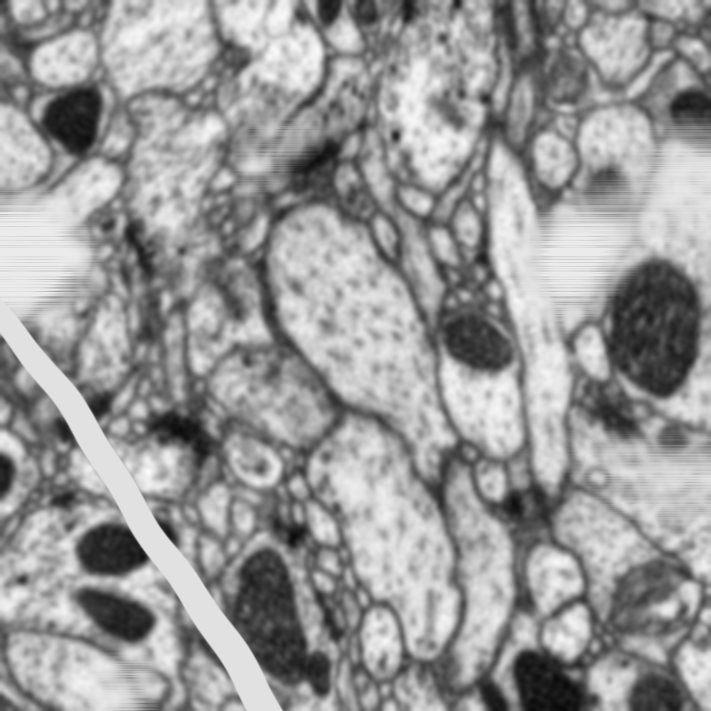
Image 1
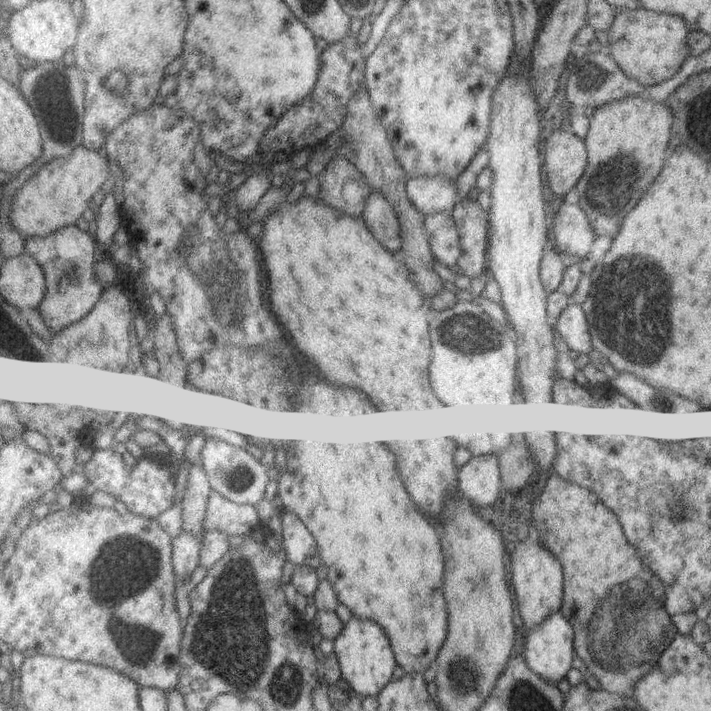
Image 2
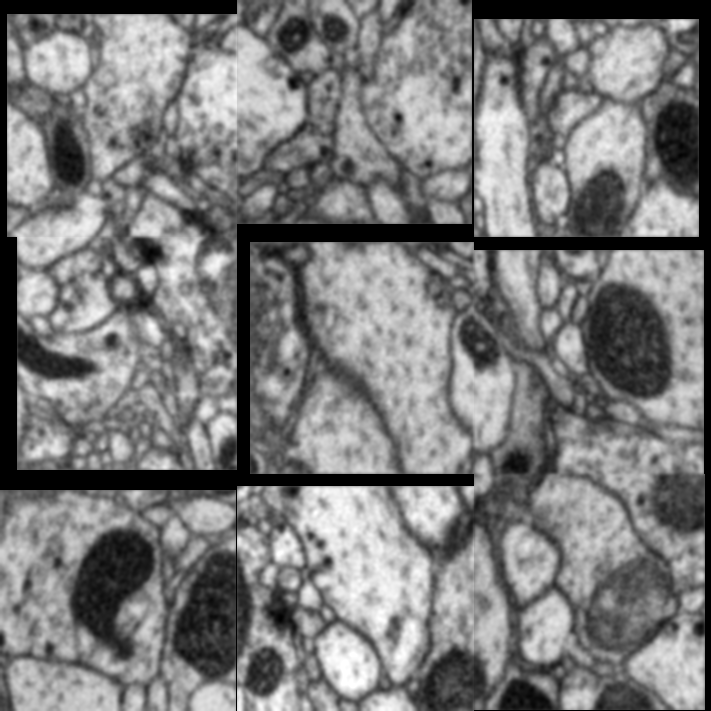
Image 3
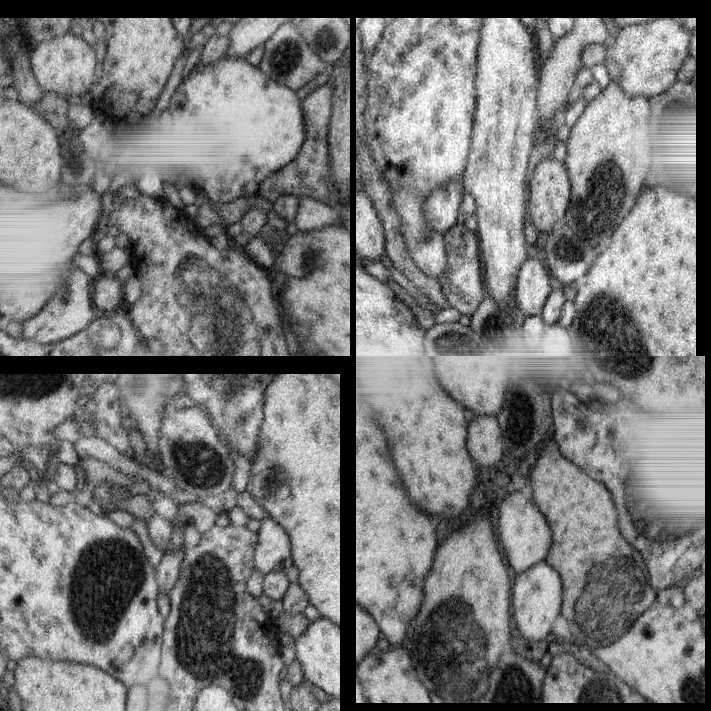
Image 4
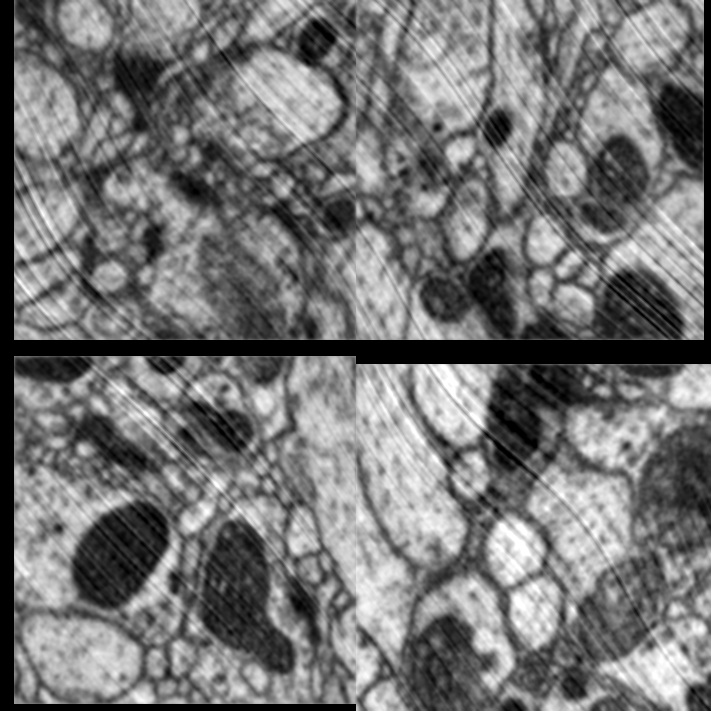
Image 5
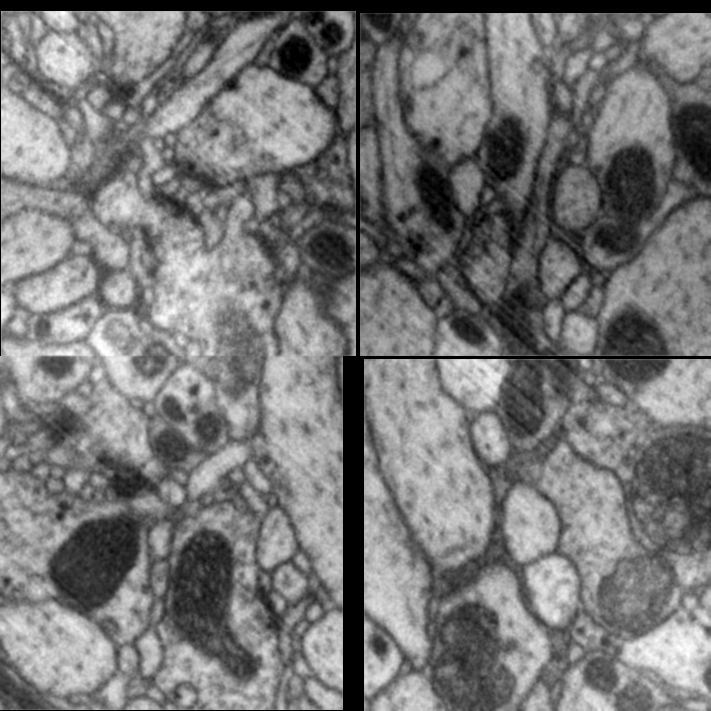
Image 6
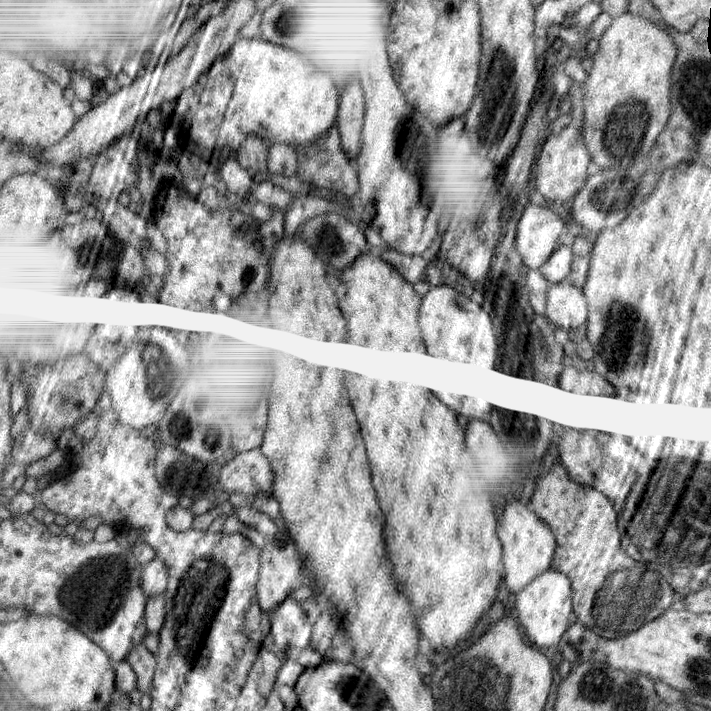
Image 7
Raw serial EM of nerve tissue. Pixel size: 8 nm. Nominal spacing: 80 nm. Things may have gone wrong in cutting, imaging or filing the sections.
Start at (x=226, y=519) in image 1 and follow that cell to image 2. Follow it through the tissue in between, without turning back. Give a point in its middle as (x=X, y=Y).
(x=196, y=502)

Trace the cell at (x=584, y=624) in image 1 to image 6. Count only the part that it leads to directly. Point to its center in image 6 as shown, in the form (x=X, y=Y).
(x=554, y=585)

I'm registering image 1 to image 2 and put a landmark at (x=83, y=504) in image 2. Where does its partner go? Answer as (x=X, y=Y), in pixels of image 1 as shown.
(x=62, y=497)

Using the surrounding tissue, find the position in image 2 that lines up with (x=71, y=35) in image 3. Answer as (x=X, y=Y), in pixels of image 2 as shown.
(x=58, y=5)

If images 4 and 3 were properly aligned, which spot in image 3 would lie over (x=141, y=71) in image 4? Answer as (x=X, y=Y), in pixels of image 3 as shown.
(x=142, y=69)

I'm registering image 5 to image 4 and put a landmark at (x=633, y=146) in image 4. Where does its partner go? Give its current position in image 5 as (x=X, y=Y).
(x=642, y=130)

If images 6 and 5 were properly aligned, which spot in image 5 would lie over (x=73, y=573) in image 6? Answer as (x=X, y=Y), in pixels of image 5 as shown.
(x=93, y=571)

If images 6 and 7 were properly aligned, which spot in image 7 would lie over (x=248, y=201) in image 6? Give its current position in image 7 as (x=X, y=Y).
(x=244, y=182)

